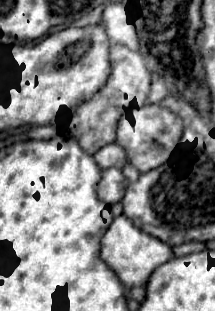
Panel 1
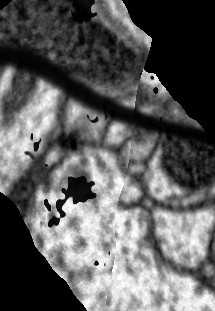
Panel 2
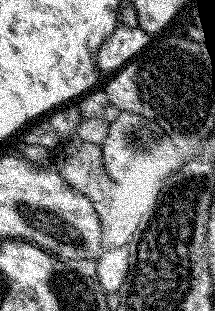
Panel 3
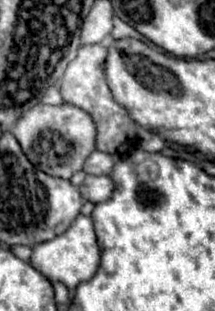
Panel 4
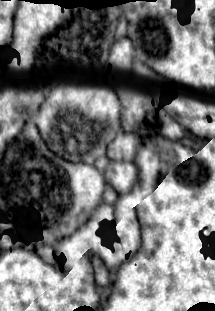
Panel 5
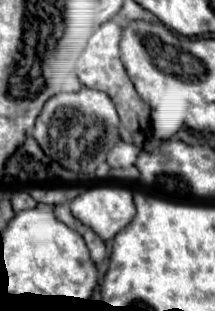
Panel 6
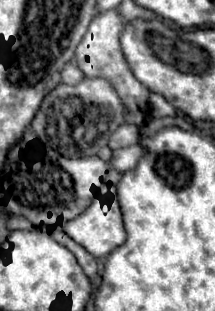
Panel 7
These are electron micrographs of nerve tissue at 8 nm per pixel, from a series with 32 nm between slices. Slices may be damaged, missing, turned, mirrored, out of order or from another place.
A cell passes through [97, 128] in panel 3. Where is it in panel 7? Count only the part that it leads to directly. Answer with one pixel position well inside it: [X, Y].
[128, 135]

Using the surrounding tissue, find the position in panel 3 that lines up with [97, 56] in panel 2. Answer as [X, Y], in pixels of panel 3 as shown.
[172, 220]

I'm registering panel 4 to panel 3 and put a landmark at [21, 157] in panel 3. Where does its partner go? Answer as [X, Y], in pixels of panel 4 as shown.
[167, 138]

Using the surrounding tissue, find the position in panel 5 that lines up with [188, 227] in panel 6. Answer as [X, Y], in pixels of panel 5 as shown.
[194, 254]

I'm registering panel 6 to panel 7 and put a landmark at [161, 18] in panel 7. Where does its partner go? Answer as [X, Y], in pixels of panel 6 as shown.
[162, 24]

